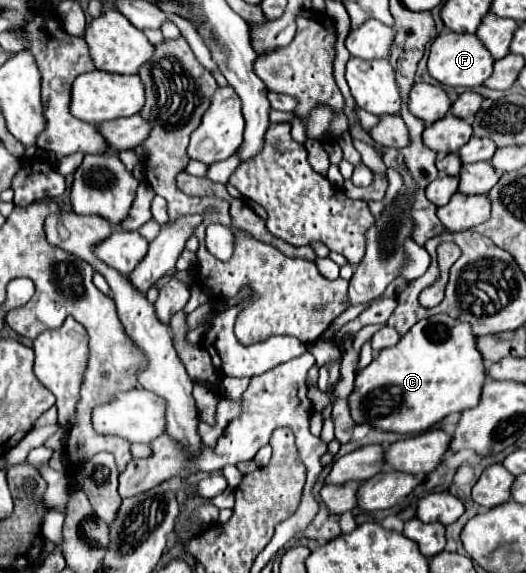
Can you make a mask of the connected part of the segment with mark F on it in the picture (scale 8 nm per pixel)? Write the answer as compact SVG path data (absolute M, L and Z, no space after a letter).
M444 33L438 35L432 45L430 45L430 55L428 55L428 71L430 75L450 87L478 87L482 85L490 75L492 75L492 65L494 57L490 57L490 51L478 41L476 35L462 35L462 33Z

